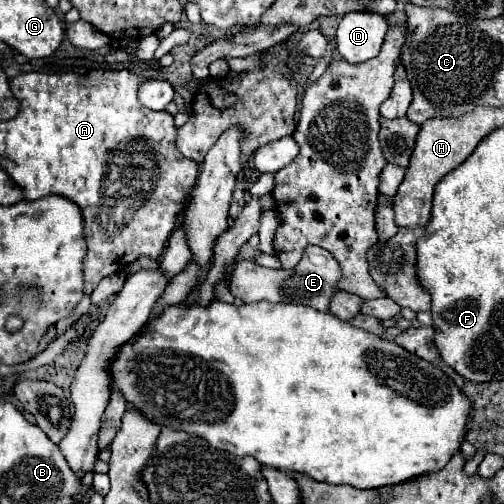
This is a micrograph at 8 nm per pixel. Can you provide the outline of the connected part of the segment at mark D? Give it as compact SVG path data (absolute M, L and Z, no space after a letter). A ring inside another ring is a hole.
M348 12L340 18L336 30L338 50L344 60L358 64L374 58L380 52L388 32L388 20L372 12Z

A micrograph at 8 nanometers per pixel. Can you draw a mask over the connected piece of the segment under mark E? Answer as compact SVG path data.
M308 246L302 260L298 262L298 266L294 266L292 270L272 270L272 268L264 268L258 266L256 262L248 262L248 260L240 260L236 264L234 276L232 276L232 294L236 298L242 298L246 304L252 302L290 302L290 304L304 304L304 306L312 306L320 312L328 312L330 300L338 290L336 282L340 280L340 264L336 262L336 258L332 258L328 254L328 250L320 248L320 246Z

